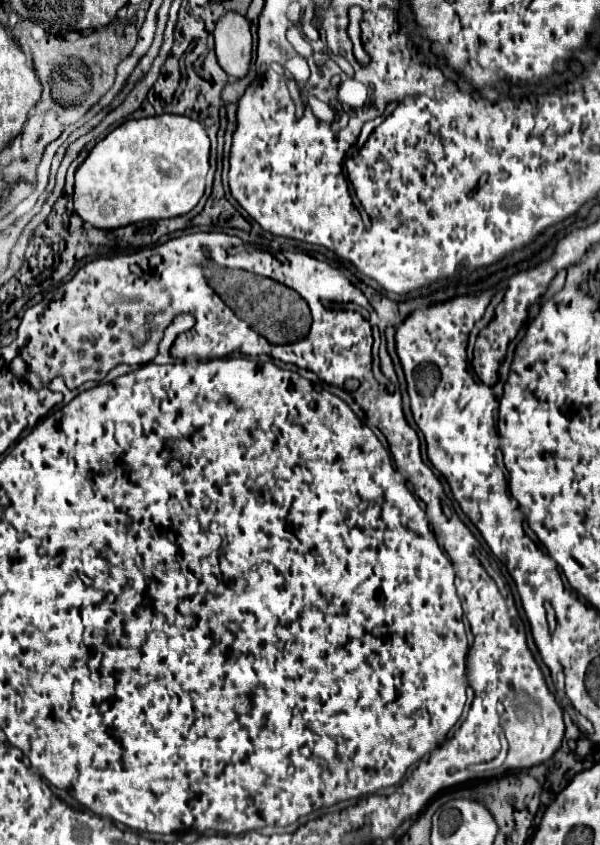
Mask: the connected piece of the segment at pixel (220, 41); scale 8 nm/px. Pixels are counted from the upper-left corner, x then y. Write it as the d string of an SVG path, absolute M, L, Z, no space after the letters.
M227 12L215 28L215 52L219 66L233 78L247 76L251 64L251 32L245 16Z

